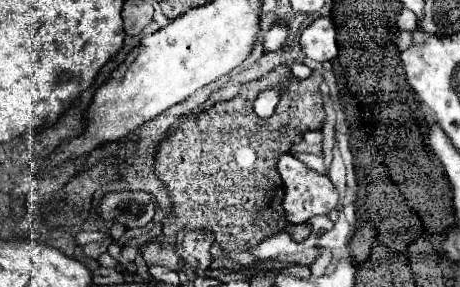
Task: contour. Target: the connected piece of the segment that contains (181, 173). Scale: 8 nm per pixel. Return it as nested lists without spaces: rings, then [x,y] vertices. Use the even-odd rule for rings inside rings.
[[[276,67],[270,75],[244,83],[240,93],[230,99],[212,105],[196,119],[186,119],[178,131],[174,131],[156,149],[156,175],[168,187],[174,213],[164,219],[162,243],[144,245],[142,257],[148,265],[164,265],[180,271],[182,257],[174,249],[178,231],[184,229],[210,229],[216,235],[212,245],[212,259],[228,255],[228,251],[248,251],[274,231],[288,229],[294,239],[302,241],[310,235],[310,227],[290,225],[282,219],[282,179],[276,173],[278,155],[288,153],[292,145],[302,141],[304,131],[318,129],[326,114],[321,98],[320,84],[323,74],[313,71],[301,81],[292,81],[288,67]],[[276,83],[288,83],[282,91],[282,99],[276,105],[276,113],[266,121],[252,111],[252,101],[260,91]]]

